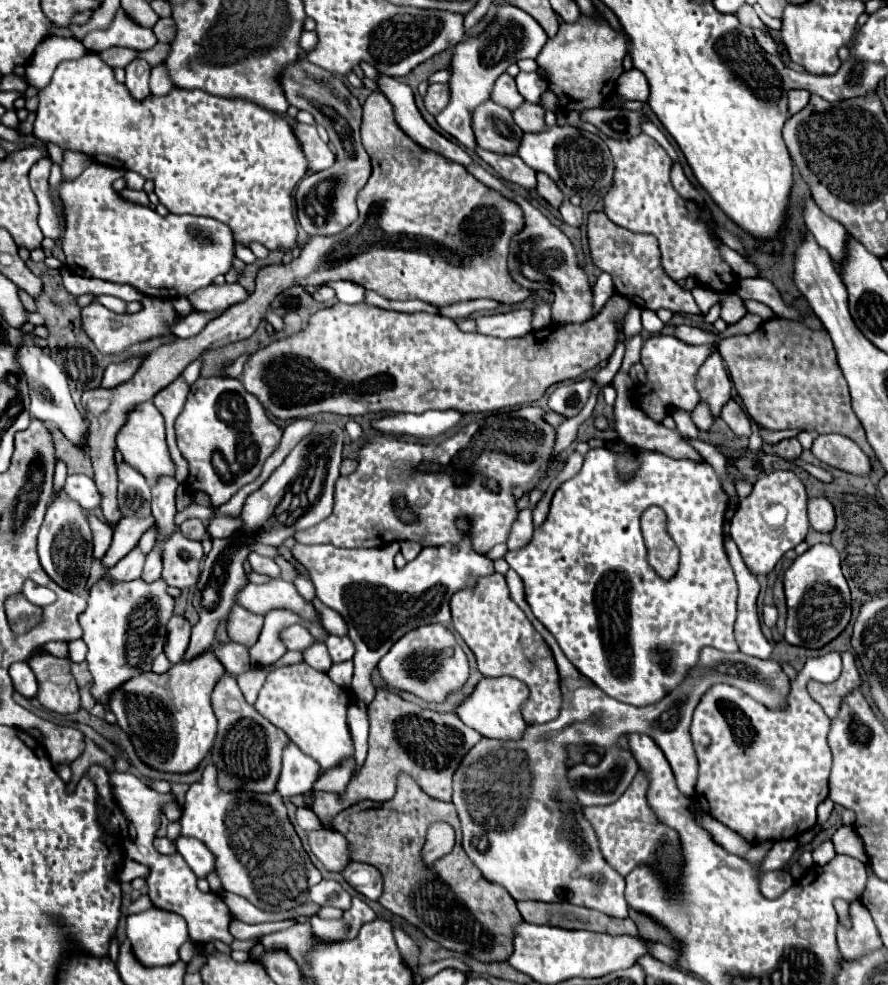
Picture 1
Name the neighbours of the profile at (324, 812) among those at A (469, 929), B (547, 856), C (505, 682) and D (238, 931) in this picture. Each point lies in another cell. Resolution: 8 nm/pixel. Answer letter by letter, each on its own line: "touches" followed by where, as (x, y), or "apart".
A: touches (392, 796)
B: touches (457, 768)
C: touches (468, 725)
D: apart

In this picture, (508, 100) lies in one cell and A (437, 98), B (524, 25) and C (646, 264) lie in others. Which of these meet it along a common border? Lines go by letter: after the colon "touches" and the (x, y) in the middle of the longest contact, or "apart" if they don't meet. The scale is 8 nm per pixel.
A: apart
B: touches (494, 83)
C: apart

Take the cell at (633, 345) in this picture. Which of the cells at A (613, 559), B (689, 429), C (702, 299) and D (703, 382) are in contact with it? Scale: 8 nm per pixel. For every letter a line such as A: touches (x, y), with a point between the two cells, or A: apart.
A: touches (670, 456)
B: touches (681, 434)
C: apart
D: apart

